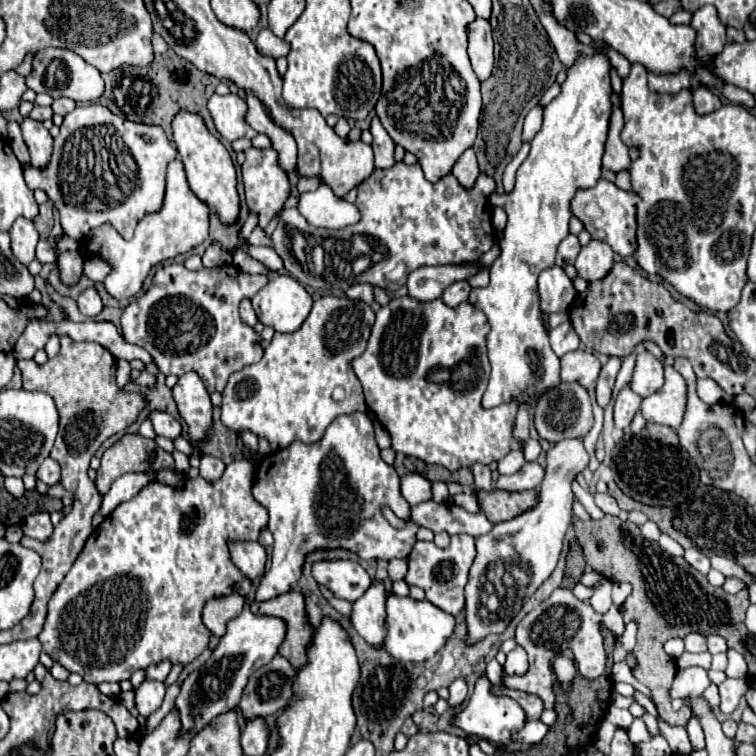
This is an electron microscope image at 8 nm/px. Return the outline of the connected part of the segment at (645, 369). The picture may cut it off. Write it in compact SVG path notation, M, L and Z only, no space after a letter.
M642 351L636 357L636 367L634 367L634 377L630 381L632 391L636 391L640 397L648 397L656 393L664 383L664 373L662 373L662 361L654 357L650 351Z

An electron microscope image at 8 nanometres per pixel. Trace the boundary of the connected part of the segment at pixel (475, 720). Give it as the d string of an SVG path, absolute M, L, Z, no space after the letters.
M480 677L478 683L476 683L476 689L474 689L474 695L472 699L468 701L468 705L464 705L464 709L460 713L454 715L454 723L458 727L462 727L466 733L472 733L472 735L478 735L478 737L484 737L488 739L494 747L498 749L504 749L504 745L510 745L512 739L510 735L518 729L524 727L526 723L526 715L522 711L522 707L510 699L510 697L494 697L490 693L490 681L486 677Z

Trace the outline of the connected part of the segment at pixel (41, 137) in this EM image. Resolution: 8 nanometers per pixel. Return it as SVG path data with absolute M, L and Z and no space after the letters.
M24 117L20 123L24 141L30 151L30 159L34 167L44 167L50 161L50 151L52 151L52 135L48 129L30 117Z

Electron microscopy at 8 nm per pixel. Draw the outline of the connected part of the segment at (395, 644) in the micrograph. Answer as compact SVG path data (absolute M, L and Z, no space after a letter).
M392 595L386 601L388 613L388 635L386 635L386 651L396 661L404 663L422 663L430 659L444 643L450 639L454 631L454 617L432 605L430 601L414 601L412 597L398 597Z

